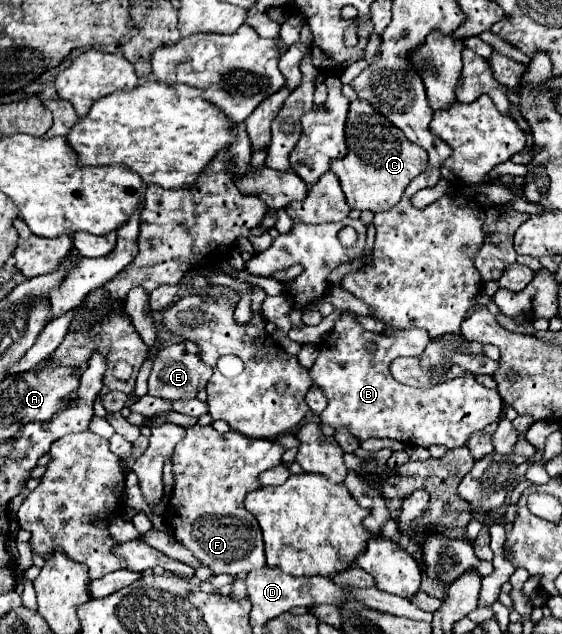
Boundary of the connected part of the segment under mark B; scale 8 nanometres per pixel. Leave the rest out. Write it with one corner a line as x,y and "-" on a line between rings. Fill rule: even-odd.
344,312
332,332
320,344
320,354
310,368
310,376
328,398
326,410
320,414
322,424
348,428
354,438
392,438
414,446
442,444
458,448
468,442
472,432
496,422
502,414
502,398
476,382
466,372
458,378
432,384
430,388
412,388
400,384
390,374
392,360
400,356
420,356
430,342
424,330
406,330
390,336
366,332
354,322
356,314

